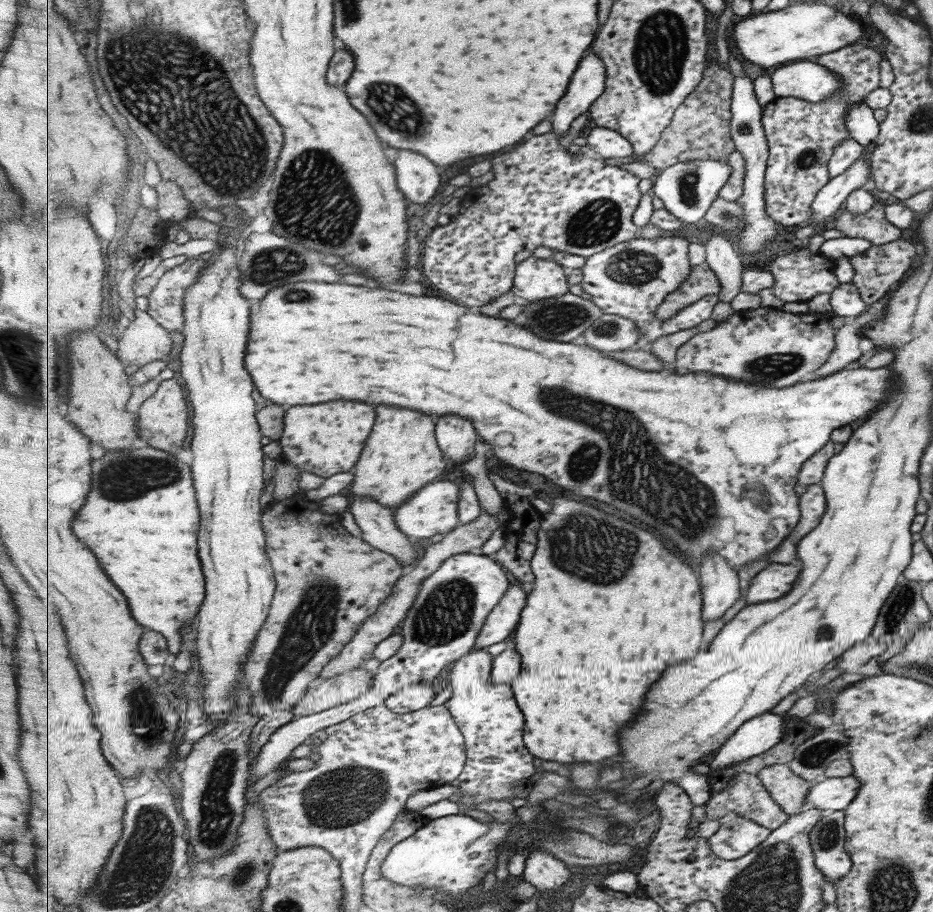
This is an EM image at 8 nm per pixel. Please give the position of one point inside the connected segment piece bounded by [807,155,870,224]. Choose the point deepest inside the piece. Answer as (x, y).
(829, 200)

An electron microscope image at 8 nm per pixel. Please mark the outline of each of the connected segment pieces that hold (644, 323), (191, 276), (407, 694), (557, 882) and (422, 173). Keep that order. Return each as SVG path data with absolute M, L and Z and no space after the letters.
M663 236L659 238L635 237L632 241L612 246L603 252L593 254L582 268L584 280L581 282L585 300L592 300L601 307L605 315L617 315L635 322L641 329L643 338L635 348L645 348L647 342L681 330L696 328L701 322L709 320L713 308L719 302L719 296L699 300L680 310L680 313L669 320L661 320L656 312L665 300L680 290L691 276L691 260L689 260L689 242L679 236Z
M189 258L183 264L165 272L160 282L148 297L148 313L165 329L185 332L185 296L187 290L199 282L201 272L207 270L209 262Z
M426 683L411 684L393 696L390 696L385 704L399 714L407 714L424 709L435 700L435 688Z
M541 848L532 849L523 880L536 889L559 892L570 878L571 870L566 862Z
M398 149L395 161L399 186L405 196L415 204L428 206L443 180L439 166L424 154L407 149Z

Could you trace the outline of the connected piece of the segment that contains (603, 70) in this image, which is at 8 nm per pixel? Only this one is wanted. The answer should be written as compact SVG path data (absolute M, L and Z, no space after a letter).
M589 54L581 62L569 94L557 104L553 118L553 131L564 135L581 115L587 113L591 105L605 92L607 67L599 55Z

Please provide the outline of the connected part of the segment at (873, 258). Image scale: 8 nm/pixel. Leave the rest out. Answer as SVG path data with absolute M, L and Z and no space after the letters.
M899 238L885 244L871 245L861 254L849 257L849 264L853 267L853 277L850 283L859 292L861 302L869 306L880 300L897 282L901 281L901 278L911 268L911 263L915 262L917 254L917 247Z

